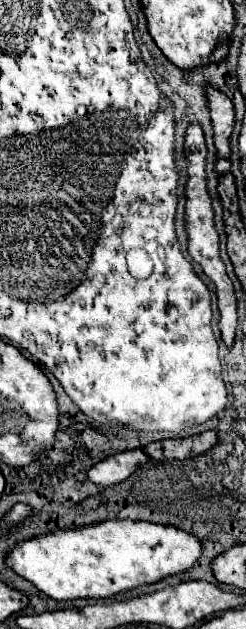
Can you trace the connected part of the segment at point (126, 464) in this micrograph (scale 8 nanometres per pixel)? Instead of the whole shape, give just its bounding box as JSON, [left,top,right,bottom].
[87,450,149,488]

